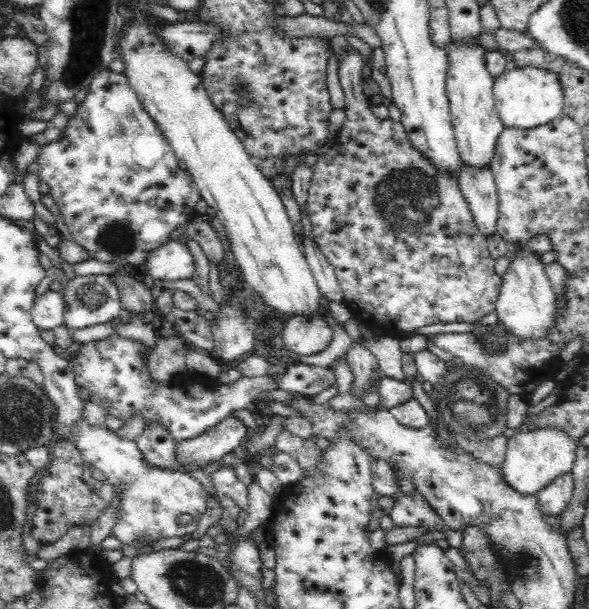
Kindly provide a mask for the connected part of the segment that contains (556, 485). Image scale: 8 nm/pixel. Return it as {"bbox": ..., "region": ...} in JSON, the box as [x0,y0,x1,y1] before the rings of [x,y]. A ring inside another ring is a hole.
{"bbox":[536,473,573,515],"region":[[[570,473],[559,475],[536,493],[540,510],[545,515],[562,514],[566,505],[571,501],[573,490],[572,475]]]}

